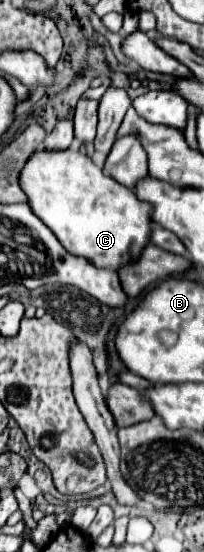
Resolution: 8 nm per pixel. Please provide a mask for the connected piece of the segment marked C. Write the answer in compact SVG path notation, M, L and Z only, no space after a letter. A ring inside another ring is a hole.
M39 150L25 162L19 184L25 190L33 214L61 238L65 250L89 258L97 268L119 270L125 262L137 258L145 248L145 240L149 240L151 206L137 200L133 190L105 176L87 154Z

